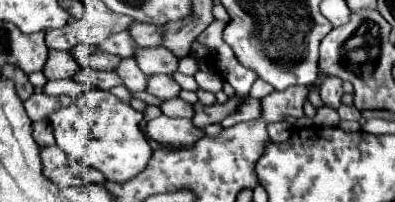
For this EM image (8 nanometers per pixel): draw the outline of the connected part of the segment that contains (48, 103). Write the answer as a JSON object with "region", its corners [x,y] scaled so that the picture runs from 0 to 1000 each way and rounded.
{"region":[[[81,465],[66,505],[61,505],[66,564],[76,594],[111,594],[122,564],[132,564],[137,545],[157,535],[157,485],[142,475],[122,475],[122,465]]]}

